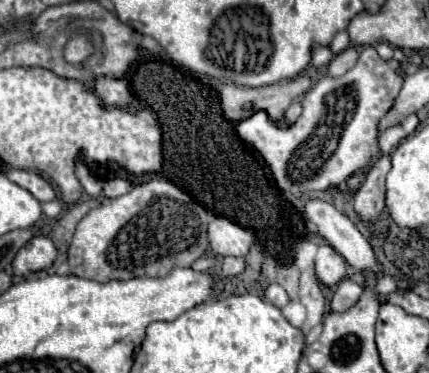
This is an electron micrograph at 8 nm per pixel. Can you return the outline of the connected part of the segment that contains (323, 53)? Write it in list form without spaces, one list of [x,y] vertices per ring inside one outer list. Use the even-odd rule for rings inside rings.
[[[315,46],[313,56],[311,56],[311,64],[315,68],[323,68],[323,66],[327,66],[331,62],[331,58],[333,58],[333,52],[331,52],[329,46]]]

